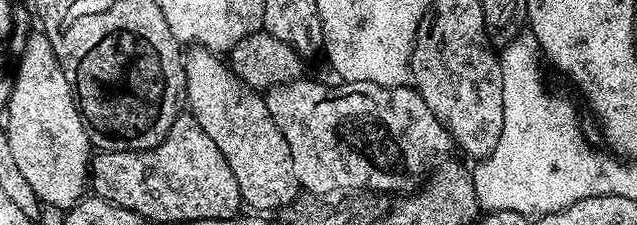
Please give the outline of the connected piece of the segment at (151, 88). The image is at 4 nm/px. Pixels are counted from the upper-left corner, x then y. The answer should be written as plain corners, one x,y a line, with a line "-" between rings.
135,33
113,34
107,37
106,45
103,51
103,79
68,81
90,144
99,151
149,151
167,136
173,121
181,114
181,100
185,95
183,79
165,79
165,71
161,71
161,57
147,37
139,37

